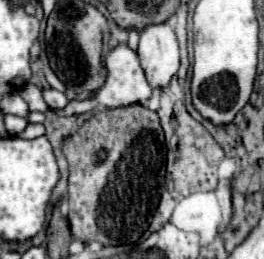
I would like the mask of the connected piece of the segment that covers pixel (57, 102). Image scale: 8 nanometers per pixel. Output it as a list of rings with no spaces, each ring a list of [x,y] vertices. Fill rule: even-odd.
[[[52,87],[42,89],[42,97],[44,97],[46,105],[48,105],[48,107],[52,107],[52,109],[62,109],[62,107],[66,107],[66,103],[68,103],[66,95],[64,95],[62,91],[52,89]]]

